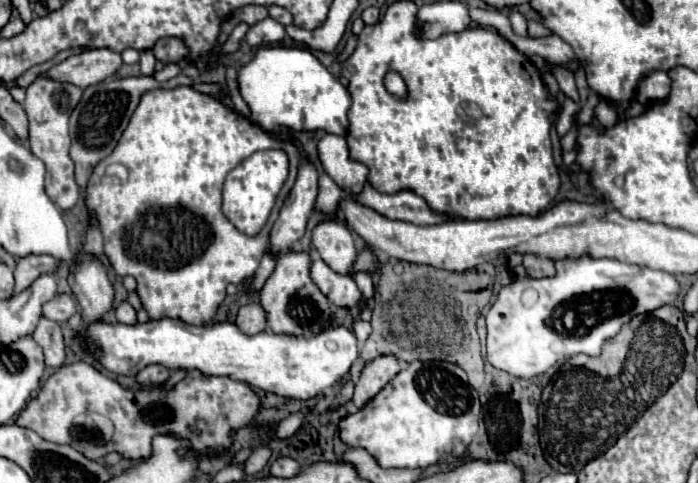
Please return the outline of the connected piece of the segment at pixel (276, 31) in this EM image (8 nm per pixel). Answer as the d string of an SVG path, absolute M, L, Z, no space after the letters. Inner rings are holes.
M270 16L254 26L250 26L248 34L246 34L246 42L254 48L260 46L270 46L270 44L280 44L286 36L286 30L282 24L276 24L276 20L272 20Z

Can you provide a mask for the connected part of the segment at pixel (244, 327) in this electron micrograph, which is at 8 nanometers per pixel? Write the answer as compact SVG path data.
M248 304L248 306L242 306L238 316L236 316L236 322L234 322L244 334L252 336L252 334L258 334L258 332L264 332L266 330L266 320L264 320L264 310L260 308L260 304Z

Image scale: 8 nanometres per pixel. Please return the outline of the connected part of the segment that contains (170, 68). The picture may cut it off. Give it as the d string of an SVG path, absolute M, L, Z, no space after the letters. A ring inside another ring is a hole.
M166 64L162 70L158 70L158 72L154 74L154 78L160 80L160 82L164 82L164 80L170 80L170 78L174 78L174 76L178 76L178 74L180 74L180 66L178 66L178 64Z

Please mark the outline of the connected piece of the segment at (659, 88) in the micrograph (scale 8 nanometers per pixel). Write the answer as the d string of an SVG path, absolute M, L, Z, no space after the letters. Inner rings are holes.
M666 72L648 74L638 86L638 102L664 102L672 90L672 80Z

